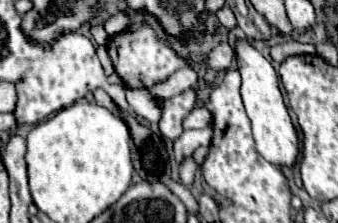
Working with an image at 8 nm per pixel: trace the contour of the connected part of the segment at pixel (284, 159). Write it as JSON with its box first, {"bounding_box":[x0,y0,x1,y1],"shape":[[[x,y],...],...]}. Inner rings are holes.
{"bounding_box":[235,41,299,167],"shape":[[[237,41],[235,47],[235,57],[237,57],[237,69],[241,71],[243,85],[241,85],[241,97],[247,109],[247,115],[251,119],[253,127],[253,139],[257,151],[273,165],[277,167],[295,167],[297,155],[299,155],[299,135],[297,129],[289,117],[289,111],[283,103],[283,95],[279,91],[279,77],[267,57],[263,57],[253,45],[247,41]]]}

